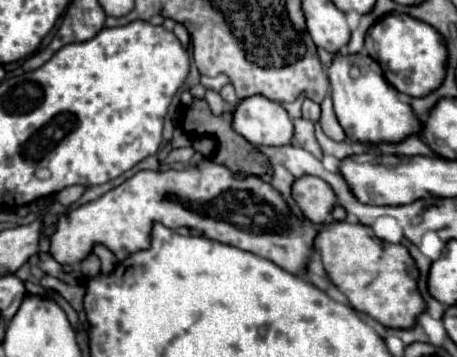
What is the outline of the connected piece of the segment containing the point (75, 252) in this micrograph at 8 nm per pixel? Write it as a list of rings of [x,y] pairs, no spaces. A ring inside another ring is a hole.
[[[203,160],[201,164],[197,164],[197,168],[193,166],[193,168],[181,170],[181,172],[179,170],[165,170],[165,172],[141,170],[133,178],[125,180],[121,186],[99,196],[97,200],[81,204],[77,208],[69,210],[69,214],[61,214],[57,218],[55,232],[49,236],[49,246],[51,246],[49,252],[59,264],[77,266],[91,252],[91,246],[95,242],[101,242],[117,256],[117,260],[121,260],[137,250],[149,248],[153,222],[161,222],[169,228],[179,228],[179,226],[197,228],[211,240],[253,252],[261,258],[275,262],[277,266],[281,266],[283,270],[287,270],[291,274],[299,274],[305,270],[307,258],[313,250],[313,238],[317,234],[317,230],[313,226],[309,226],[307,220],[297,220],[289,212],[281,194],[275,188],[271,188],[267,182],[263,182],[261,178],[249,176],[245,180],[237,180],[225,166],[219,166],[213,160]]]

